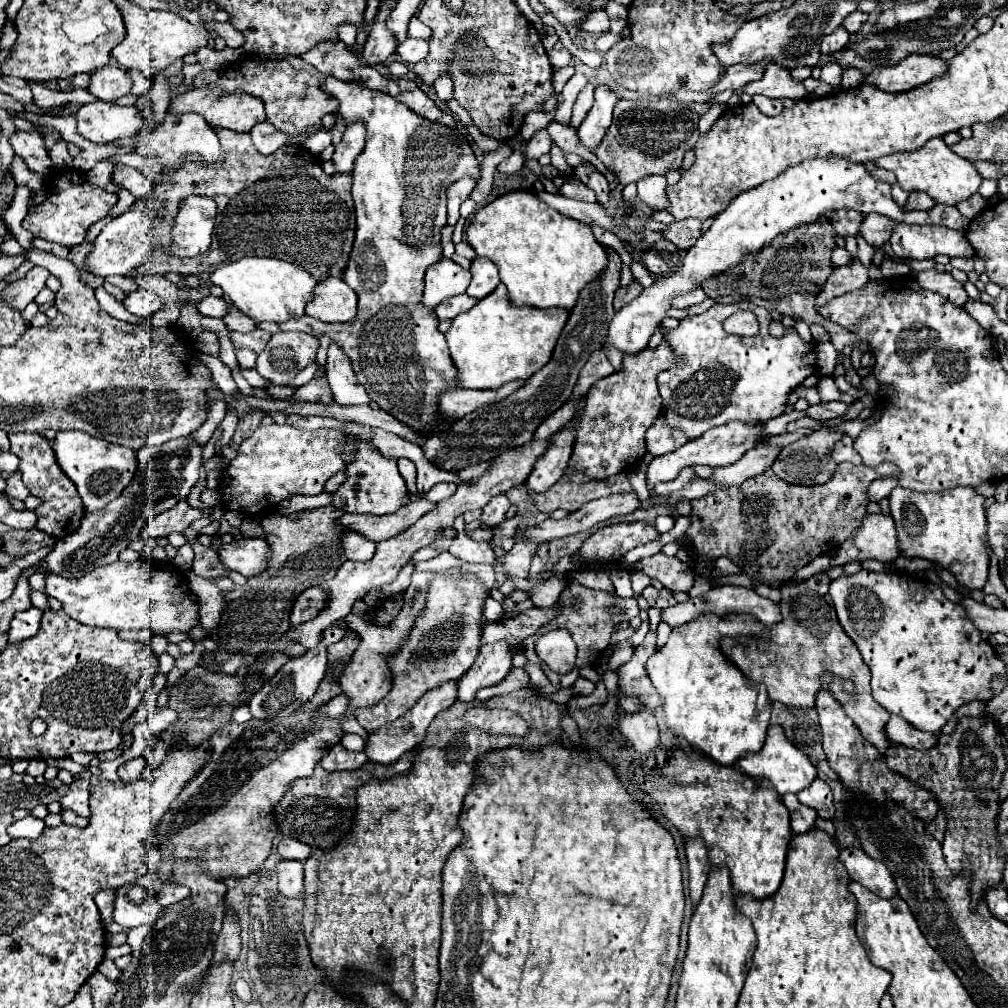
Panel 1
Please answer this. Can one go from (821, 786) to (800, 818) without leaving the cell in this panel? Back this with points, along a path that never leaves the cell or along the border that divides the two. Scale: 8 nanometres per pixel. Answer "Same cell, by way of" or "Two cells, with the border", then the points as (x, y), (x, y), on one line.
Two cells, with the border (797, 794), (799, 801), (803, 803), (803, 805), (815, 809), (818, 817)

